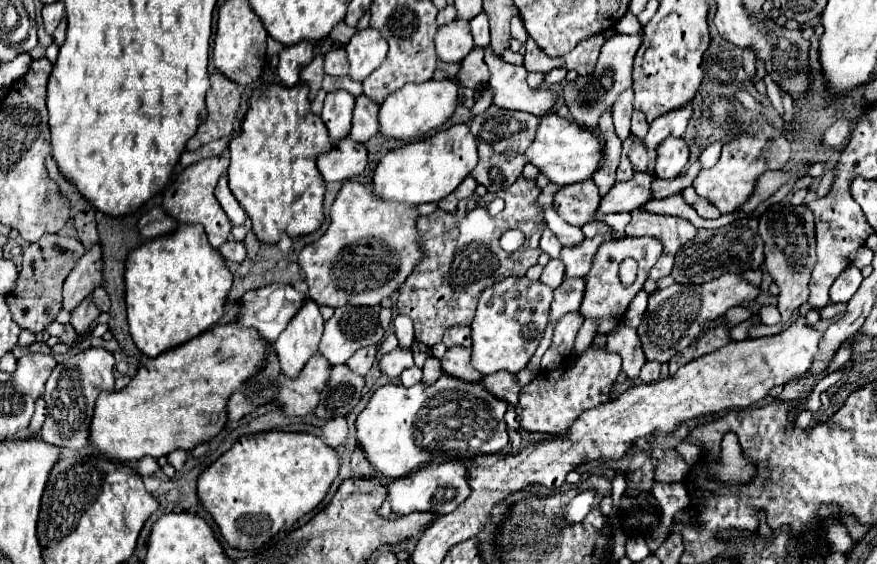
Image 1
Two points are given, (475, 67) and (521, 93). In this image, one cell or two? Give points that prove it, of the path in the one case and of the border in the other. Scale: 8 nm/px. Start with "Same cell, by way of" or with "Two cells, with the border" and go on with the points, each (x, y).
Two cells, with the border (472, 92), (486, 86), (487, 80), (491, 77), (484, 59), (484, 48)

